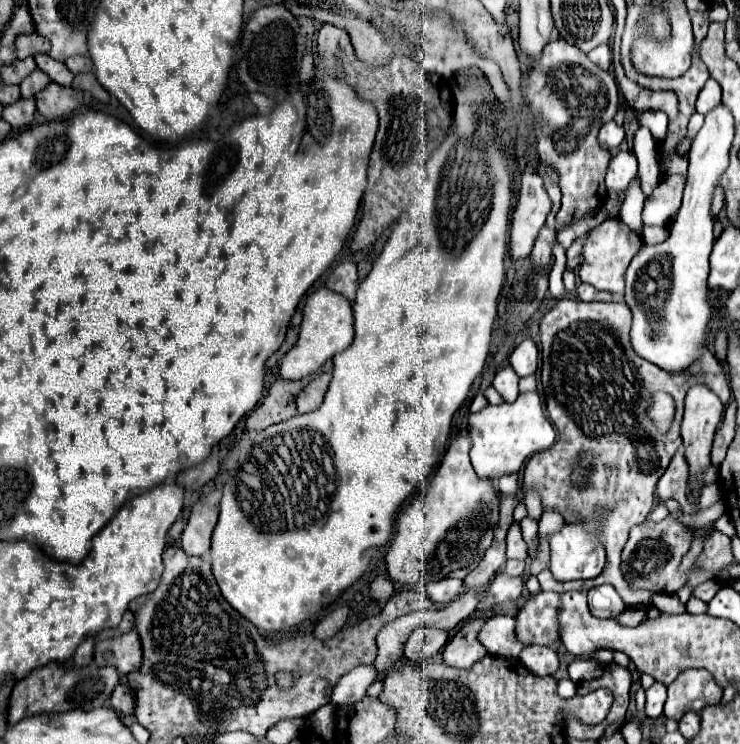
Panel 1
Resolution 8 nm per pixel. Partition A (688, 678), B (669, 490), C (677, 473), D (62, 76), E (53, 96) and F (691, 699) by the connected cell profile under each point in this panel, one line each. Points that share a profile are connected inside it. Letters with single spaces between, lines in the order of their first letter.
A F
B C
D
E

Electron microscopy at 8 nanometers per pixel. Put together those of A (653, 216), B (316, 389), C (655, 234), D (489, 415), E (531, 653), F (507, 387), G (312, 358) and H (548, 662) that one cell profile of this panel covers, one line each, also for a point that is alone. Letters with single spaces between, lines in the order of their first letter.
A
B
C
D
E H
F
G

